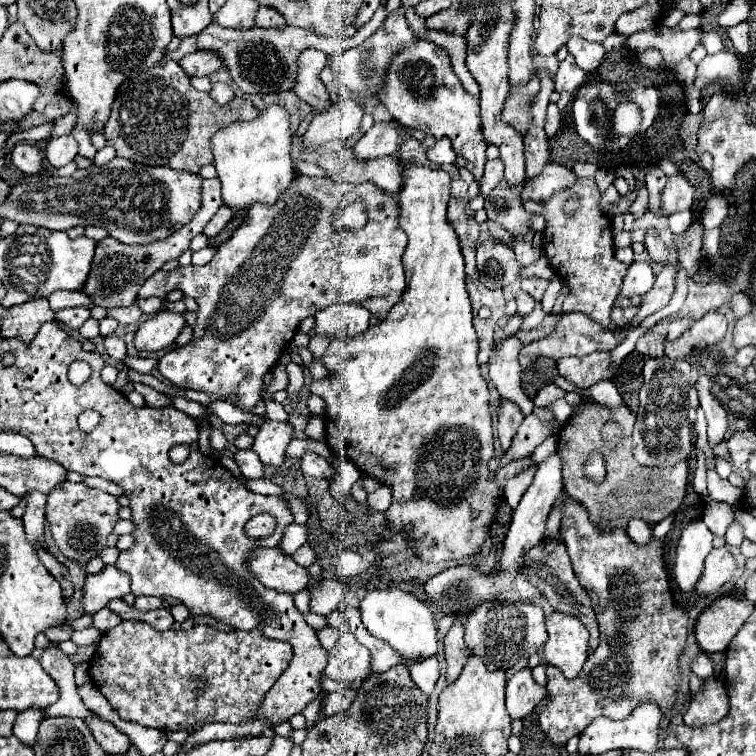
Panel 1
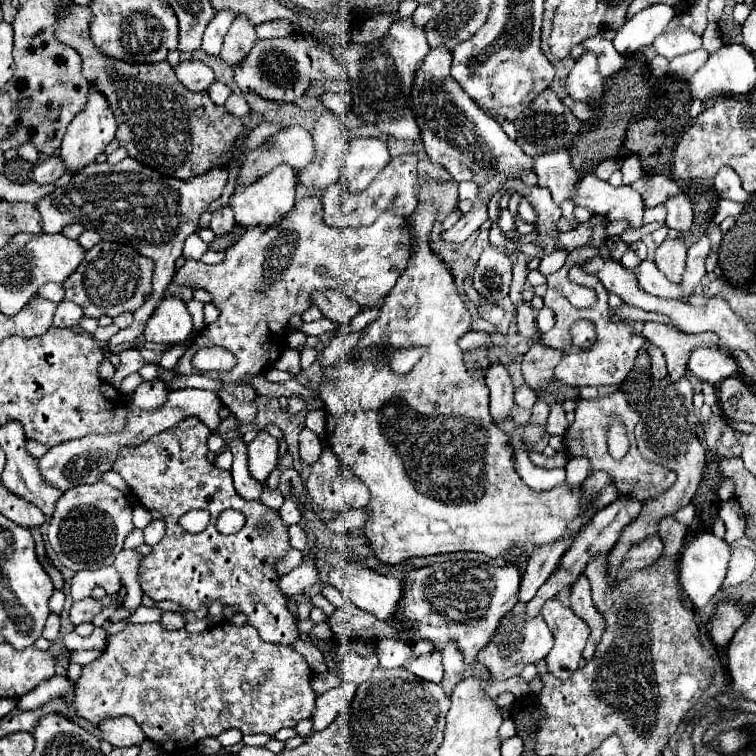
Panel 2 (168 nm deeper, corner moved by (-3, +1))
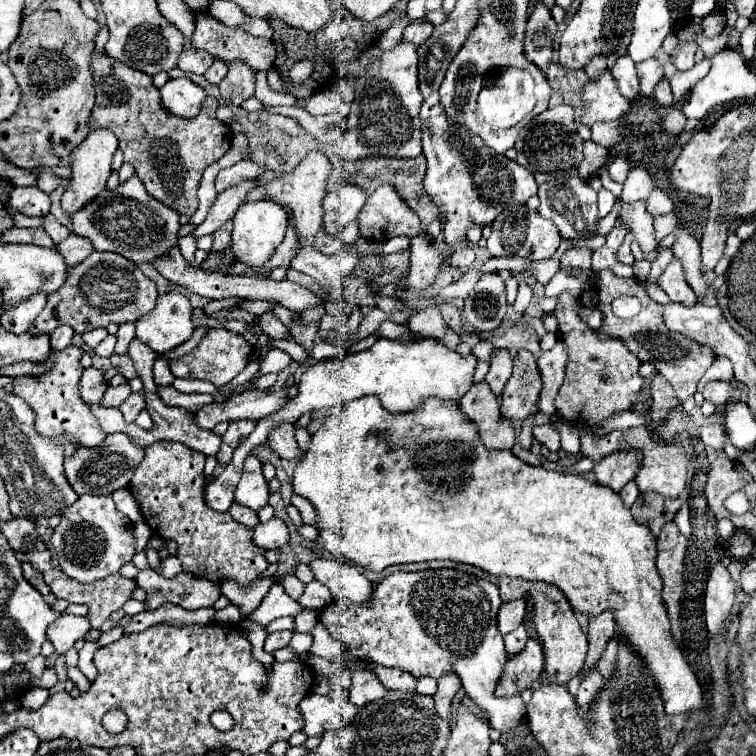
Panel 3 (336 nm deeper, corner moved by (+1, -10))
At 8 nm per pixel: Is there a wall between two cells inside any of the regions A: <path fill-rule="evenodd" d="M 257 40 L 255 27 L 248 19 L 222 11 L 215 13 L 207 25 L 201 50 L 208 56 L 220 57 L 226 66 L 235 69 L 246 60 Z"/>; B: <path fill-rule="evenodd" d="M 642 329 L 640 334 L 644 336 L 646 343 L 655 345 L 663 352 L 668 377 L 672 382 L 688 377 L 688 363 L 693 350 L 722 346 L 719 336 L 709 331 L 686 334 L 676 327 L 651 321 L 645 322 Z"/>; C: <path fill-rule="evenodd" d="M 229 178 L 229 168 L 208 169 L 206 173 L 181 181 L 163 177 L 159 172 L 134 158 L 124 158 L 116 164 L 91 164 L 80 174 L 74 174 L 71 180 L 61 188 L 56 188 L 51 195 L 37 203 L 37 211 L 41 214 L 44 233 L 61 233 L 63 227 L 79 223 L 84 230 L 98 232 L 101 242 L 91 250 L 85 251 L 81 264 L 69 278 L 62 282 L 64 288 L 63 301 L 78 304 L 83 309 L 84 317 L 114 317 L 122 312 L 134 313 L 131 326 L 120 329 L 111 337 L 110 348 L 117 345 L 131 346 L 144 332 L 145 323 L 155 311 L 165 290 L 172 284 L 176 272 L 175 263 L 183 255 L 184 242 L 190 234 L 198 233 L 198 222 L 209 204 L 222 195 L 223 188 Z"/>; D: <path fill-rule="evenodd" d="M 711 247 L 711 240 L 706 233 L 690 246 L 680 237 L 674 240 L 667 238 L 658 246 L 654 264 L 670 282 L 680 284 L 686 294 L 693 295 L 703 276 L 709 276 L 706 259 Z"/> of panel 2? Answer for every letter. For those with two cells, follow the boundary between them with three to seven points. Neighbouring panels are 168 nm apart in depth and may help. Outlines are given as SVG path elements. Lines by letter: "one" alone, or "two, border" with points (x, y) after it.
A: two, border (236, 18), (228, 27), (221, 44), (220, 56)
B: one
C: two, border (102, 241), (117, 241), (130, 245), (153, 264), (152, 291), (134, 313)
D: two, border (689, 246), (685, 265), (680, 283)

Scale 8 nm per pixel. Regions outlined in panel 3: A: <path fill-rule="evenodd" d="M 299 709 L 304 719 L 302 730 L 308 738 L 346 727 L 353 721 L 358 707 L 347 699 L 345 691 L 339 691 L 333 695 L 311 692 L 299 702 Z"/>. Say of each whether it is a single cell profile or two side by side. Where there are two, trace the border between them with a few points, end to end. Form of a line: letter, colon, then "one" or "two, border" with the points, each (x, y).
A: one

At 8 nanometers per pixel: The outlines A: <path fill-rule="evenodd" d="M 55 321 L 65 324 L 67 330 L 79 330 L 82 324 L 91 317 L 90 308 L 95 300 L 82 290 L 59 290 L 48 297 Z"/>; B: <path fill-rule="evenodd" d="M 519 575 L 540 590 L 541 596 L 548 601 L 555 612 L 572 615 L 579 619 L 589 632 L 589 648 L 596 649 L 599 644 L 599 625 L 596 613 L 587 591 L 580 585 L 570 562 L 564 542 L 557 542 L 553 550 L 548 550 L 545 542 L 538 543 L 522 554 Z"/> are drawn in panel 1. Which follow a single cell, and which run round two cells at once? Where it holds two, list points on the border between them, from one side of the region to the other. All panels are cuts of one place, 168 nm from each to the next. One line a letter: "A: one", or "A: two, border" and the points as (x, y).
A: two, border (89, 308), (83, 306), (68, 307), (62, 308), (55, 313)
B: one

